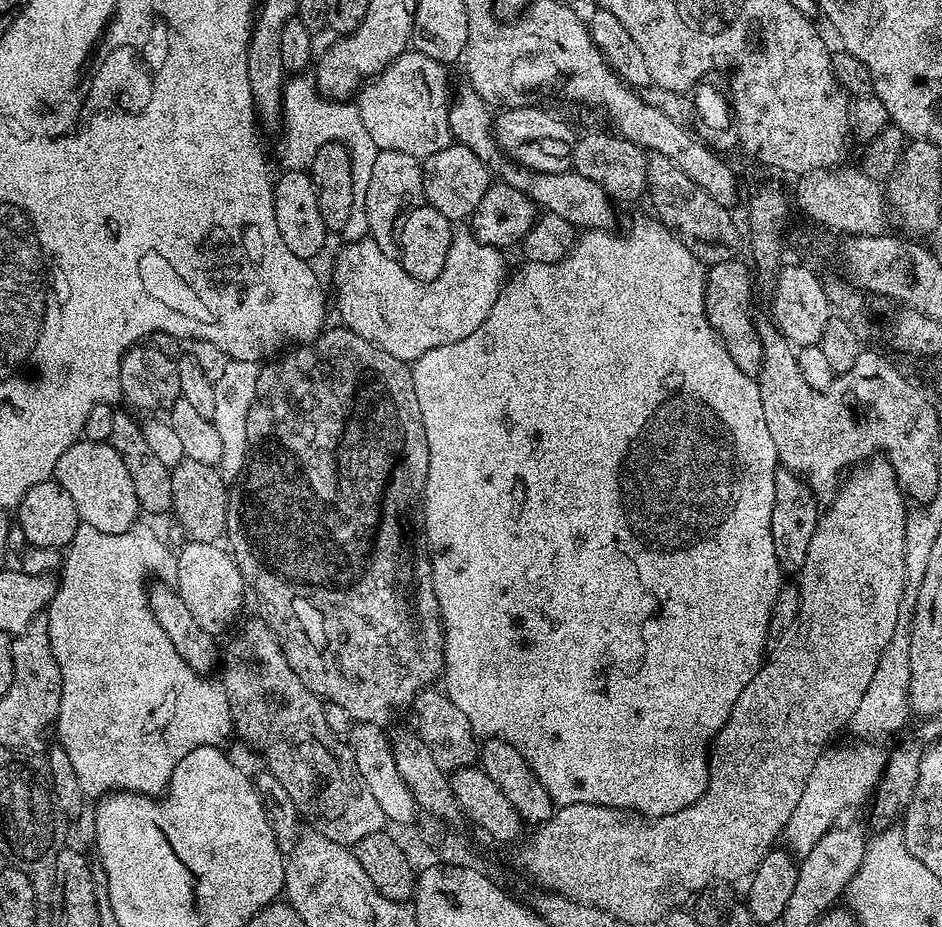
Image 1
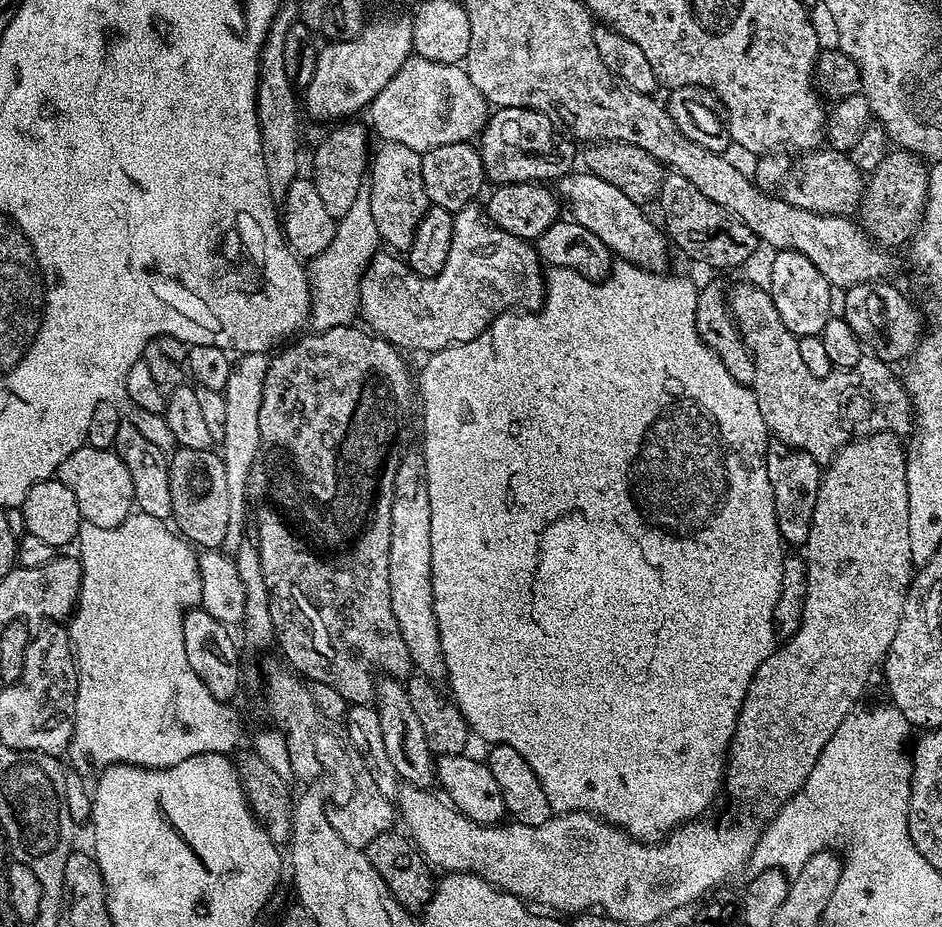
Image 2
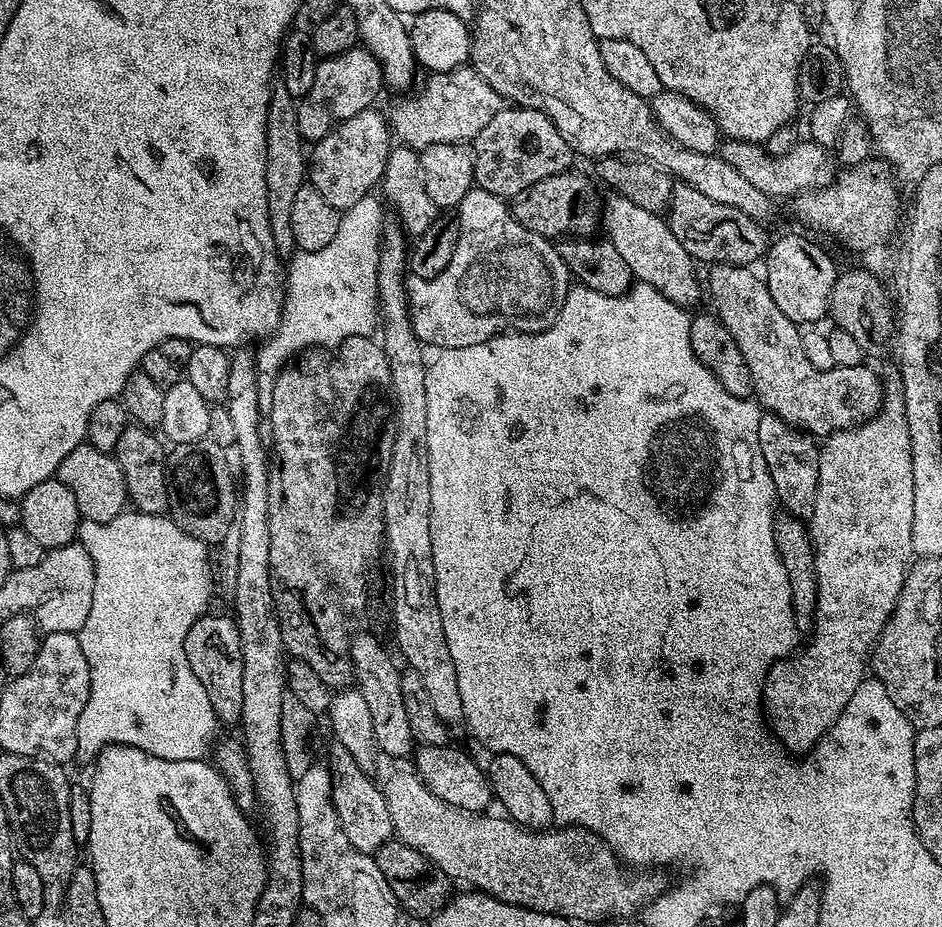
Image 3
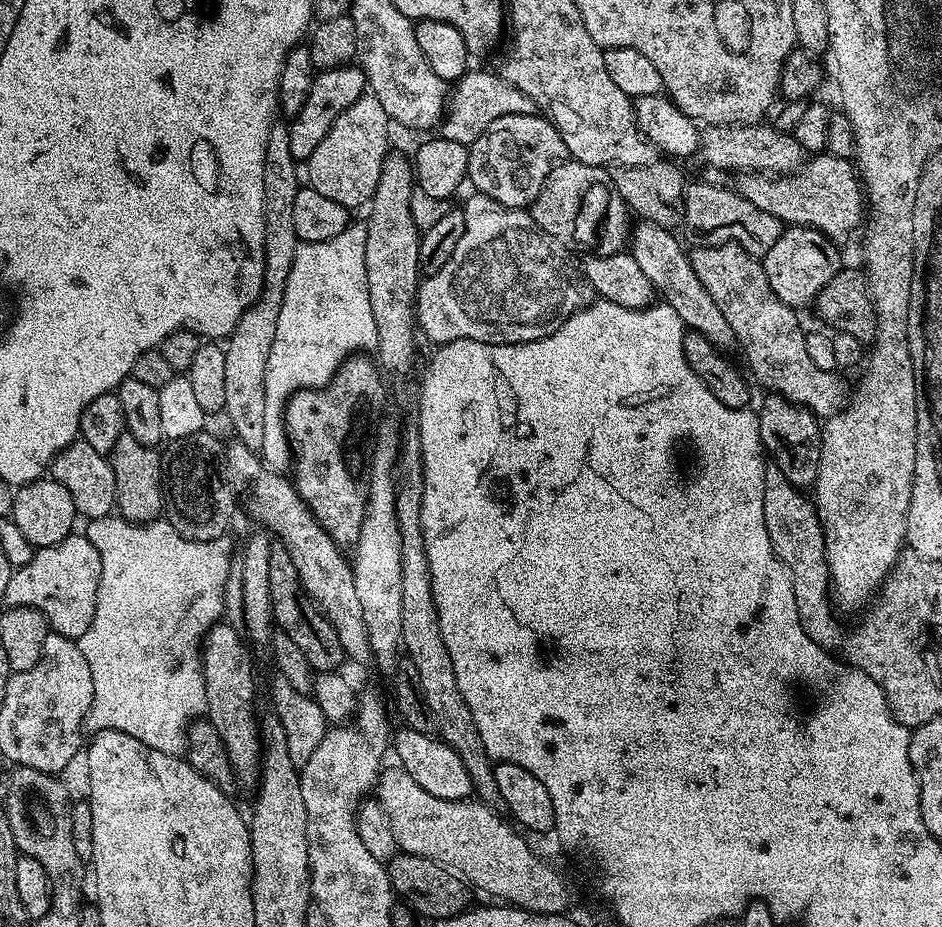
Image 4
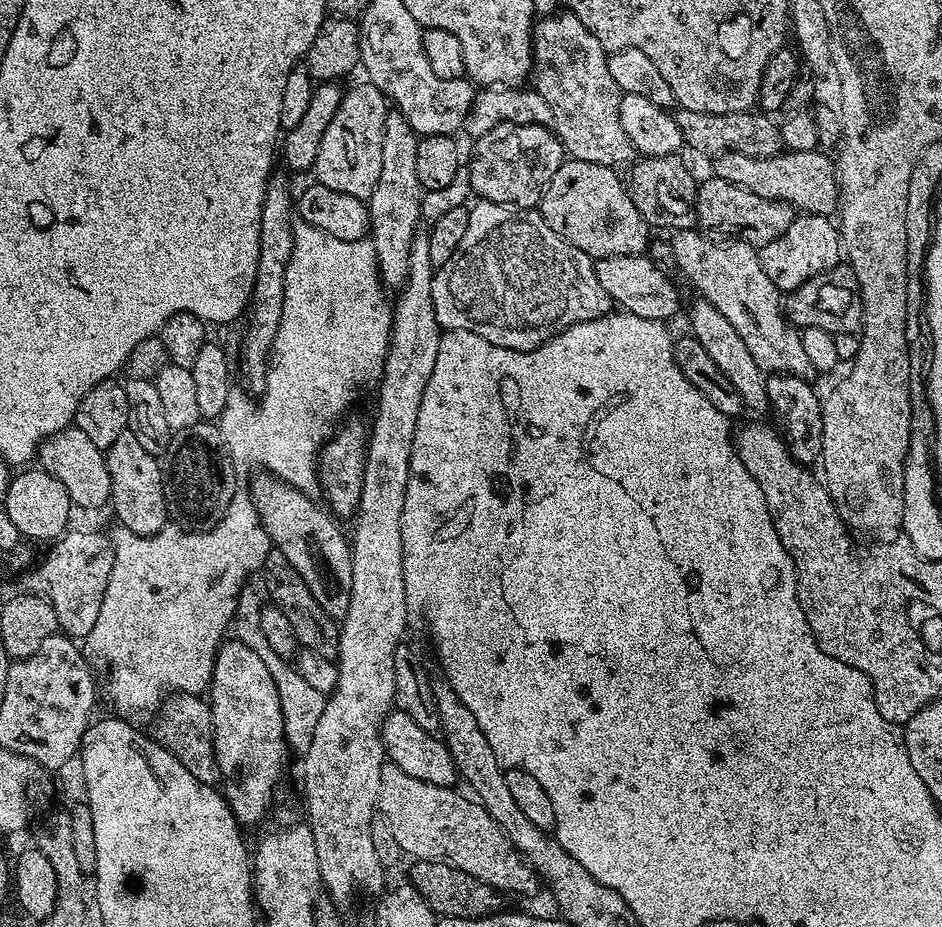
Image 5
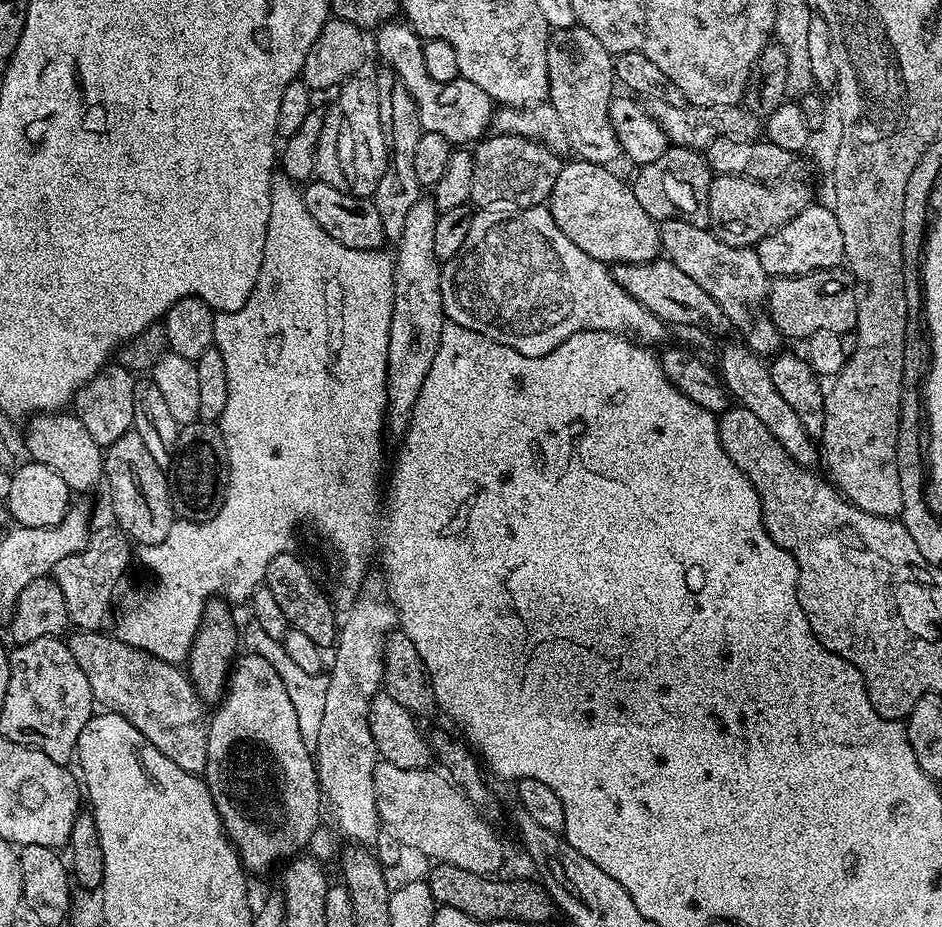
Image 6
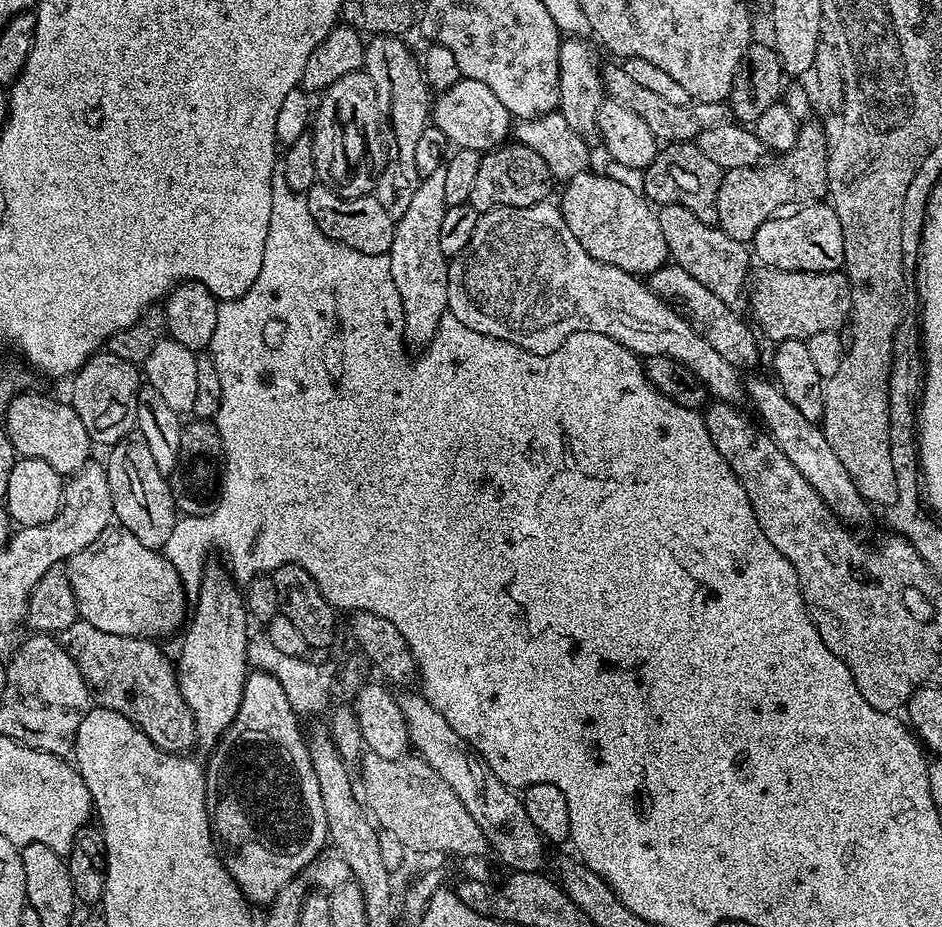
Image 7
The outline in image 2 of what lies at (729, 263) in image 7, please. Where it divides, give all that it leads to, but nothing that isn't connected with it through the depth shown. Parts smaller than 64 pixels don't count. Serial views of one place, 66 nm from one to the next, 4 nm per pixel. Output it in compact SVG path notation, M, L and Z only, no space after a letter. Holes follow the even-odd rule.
M736 284L732 288L731 285L728 308L754 358L756 373L750 387L758 398L758 410L762 410L769 433L775 439L810 454L817 462L827 462L838 449L859 437L889 430L904 434L913 427L912 401L908 399L901 377L895 376L889 365L868 354L858 366L833 370L826 378L814 378L802 362L798 337L786 330L786 322L782 322L782 314L778 314L767 287Z

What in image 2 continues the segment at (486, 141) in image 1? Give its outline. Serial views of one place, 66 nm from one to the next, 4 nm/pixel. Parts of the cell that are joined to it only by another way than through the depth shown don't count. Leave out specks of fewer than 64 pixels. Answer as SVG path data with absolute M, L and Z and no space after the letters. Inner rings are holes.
M573 170L567 176L561 176L555 181L554 188L566 201L567 211L568 208L572 211L569 212L571 219L586 226L590 234L602 238L602 242L610 249L613 257L628 260L639 268L663 269L663 264L668 260L669 237L661 231L657 221L655 224L644 213L645 209L630 198L626 198L622 190L610 186L610 182L605 182L587 170Z

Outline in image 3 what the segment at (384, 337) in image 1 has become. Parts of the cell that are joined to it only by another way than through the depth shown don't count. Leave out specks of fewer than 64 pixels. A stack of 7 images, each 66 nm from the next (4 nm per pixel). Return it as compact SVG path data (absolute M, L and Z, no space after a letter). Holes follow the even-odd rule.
M473 186L466 194L466 198L462 198L458 209L458 242L454 246L454 254L450 258L450 263L447 264L446 270L442 270L442 274L438 274L429 280L423 280L417 276L412 276L407 281L408 285L408 312L412 316L412 329L421 344L431 346L433 344L436 350L445 348L461 348L462 346L474 346L486 342L491 336L507 332L544 332L552 325L556 315L560 312L560 307L564 304L564 293L570 287L570 273L564 264L564 259L560 257L557 245L553 243L549 237L526 230L526 226L522 226L522 222L518 222L513 214L513 211L508 208L501 197L490 194L486 190Z

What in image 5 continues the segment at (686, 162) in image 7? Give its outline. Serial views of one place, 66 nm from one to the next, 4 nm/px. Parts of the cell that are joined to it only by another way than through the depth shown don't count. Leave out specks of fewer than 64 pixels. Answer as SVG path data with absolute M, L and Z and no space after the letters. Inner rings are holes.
M679 155L654 156L637 159L631 165L632 177L627 177L626 187L634 206L638 206L638 214L650 226L676 230L687 225L693 215L698 180L680 159Z

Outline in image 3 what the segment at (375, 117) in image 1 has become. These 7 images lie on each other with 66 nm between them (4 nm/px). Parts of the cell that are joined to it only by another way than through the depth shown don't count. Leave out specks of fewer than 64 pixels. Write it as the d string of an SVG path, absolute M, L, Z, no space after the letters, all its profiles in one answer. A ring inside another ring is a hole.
M471 66L455 68L453 72L433 72L427 79L420 97L400 100L386 112L391 131L395 135L397 132L407 147L423 150L431 144L475 141L476 136L486 130L486 122L490 122L490 118L494 118L494 114L505 107L504 97Z

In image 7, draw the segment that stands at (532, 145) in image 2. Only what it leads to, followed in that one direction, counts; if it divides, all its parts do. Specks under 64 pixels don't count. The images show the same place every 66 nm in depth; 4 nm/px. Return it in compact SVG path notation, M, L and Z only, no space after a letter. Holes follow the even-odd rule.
M505 142L481 155L478 174L474 178L474 190L470 190L468 203L481 214L495 208L525 208L543 204L549 199L548 191L552 184L554 185L554 178L542 154L534 154L530 146L519 142Z

